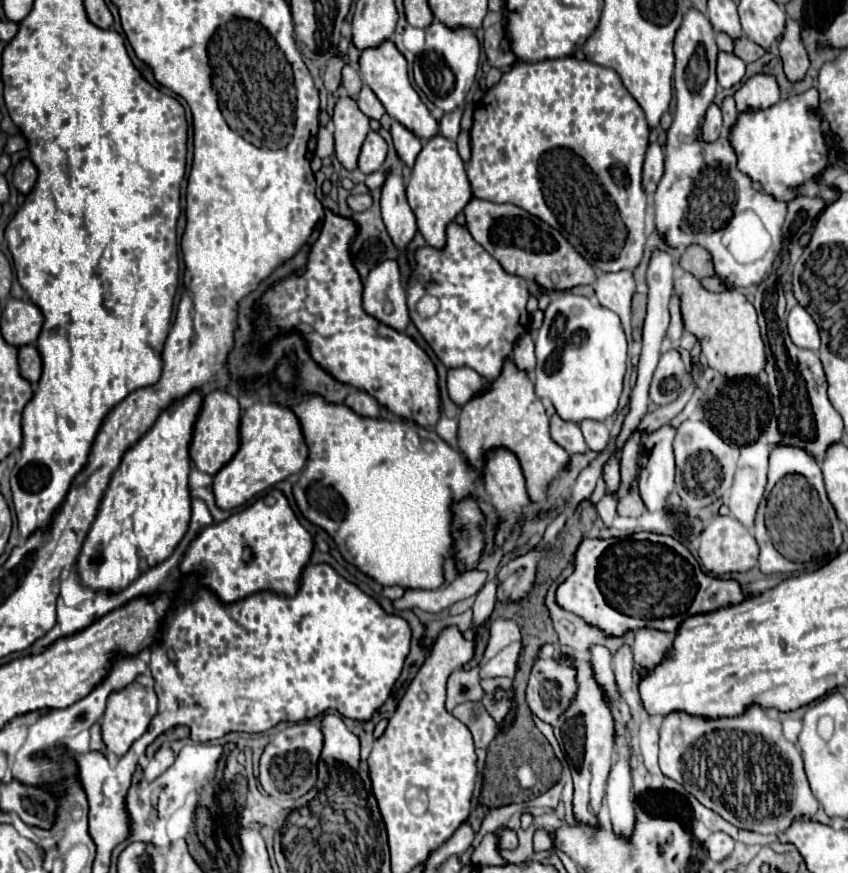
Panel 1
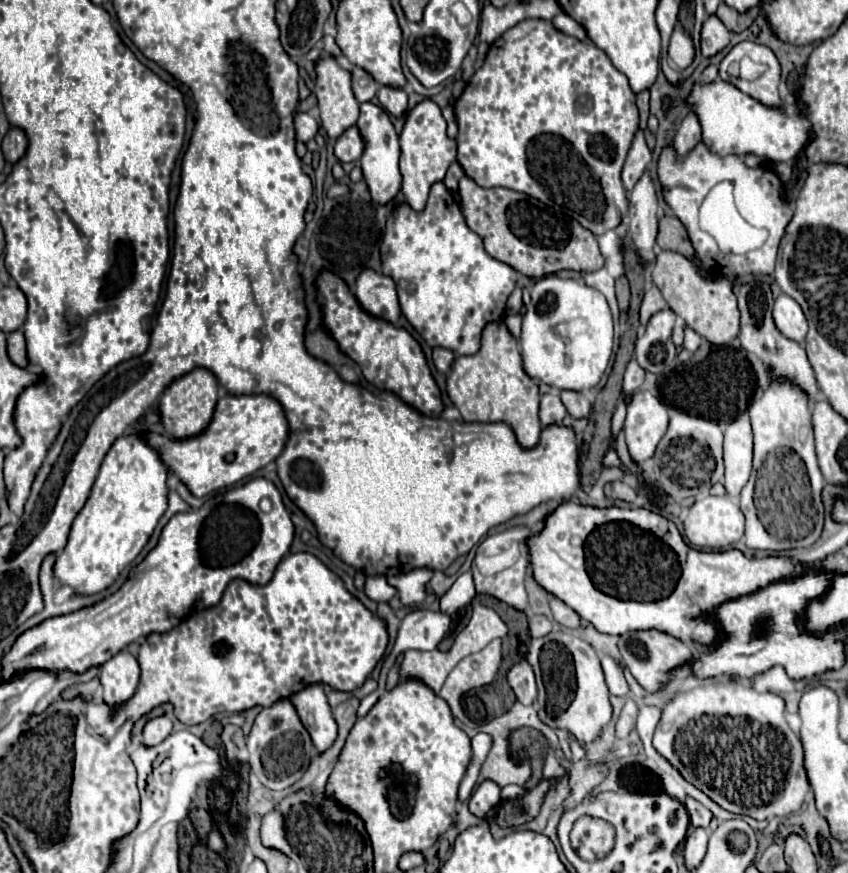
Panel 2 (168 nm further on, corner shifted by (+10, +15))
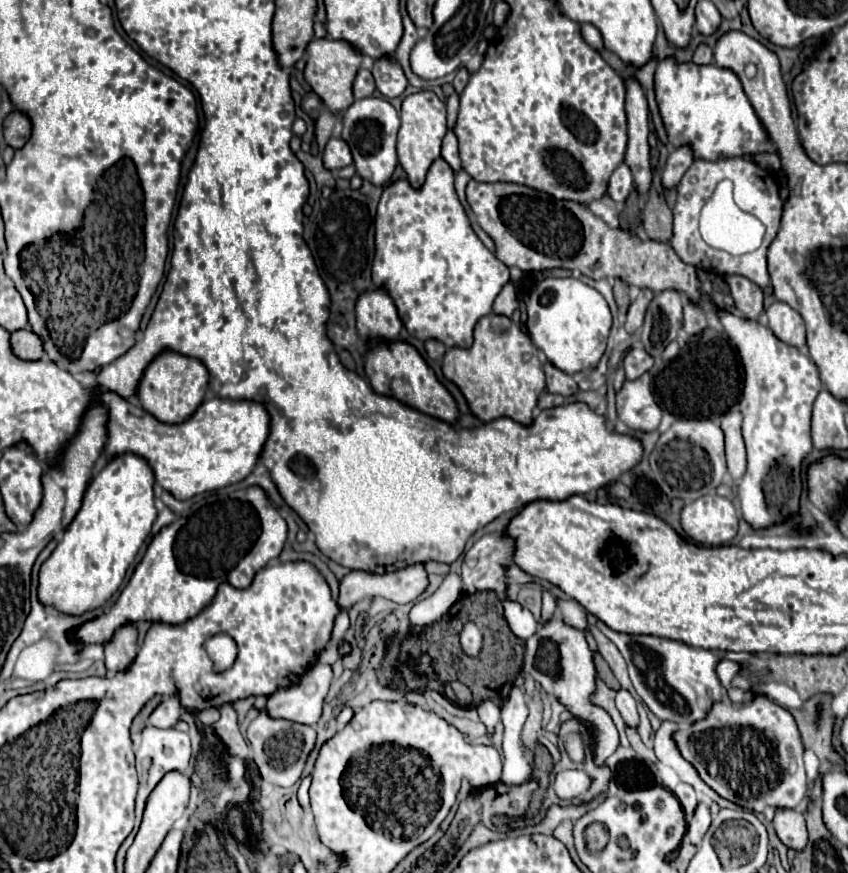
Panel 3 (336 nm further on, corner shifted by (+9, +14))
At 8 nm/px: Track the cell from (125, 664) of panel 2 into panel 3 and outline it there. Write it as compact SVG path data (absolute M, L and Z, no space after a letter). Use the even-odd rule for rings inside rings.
M125 625L115 631L115 637L105 645L105 667L109 675L127 671L137 655L135 625Z

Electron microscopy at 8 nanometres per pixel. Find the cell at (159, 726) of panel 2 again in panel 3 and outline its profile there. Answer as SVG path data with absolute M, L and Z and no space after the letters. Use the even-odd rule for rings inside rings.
M165 697L163 703L151 713L149 725L157 729L171 729L179 721L181 709L179 709L179 699L177 697Z

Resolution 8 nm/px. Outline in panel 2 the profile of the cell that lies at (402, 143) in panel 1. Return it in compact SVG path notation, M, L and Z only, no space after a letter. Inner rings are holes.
M380 86L378 100L382 108L388 110L392 116L400 116L406 110L406 102L408 102L404 88L390 88L390 86Z

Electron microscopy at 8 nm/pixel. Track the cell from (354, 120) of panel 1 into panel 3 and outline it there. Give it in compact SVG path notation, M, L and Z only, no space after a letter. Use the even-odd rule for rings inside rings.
M315 39L311 41L311 45L307 47L309 59L305 65L305 81L311 85L311 89L319 95L319 99L323 101L323 105L333 113L339 115L345 109L351 107L353 99L353 79L361 67L363 55L357 53L351 45L347 45L345 41L333 41L333 39Z

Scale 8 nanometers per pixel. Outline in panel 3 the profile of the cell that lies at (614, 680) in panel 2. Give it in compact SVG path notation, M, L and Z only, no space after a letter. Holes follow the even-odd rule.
M619 689L617 697L615 697L615 703L617 703L617 709L623 715L625 723L631 725L631 727L637 727L639 717L637 717L637 705L635 705L633 695L627 689Z

